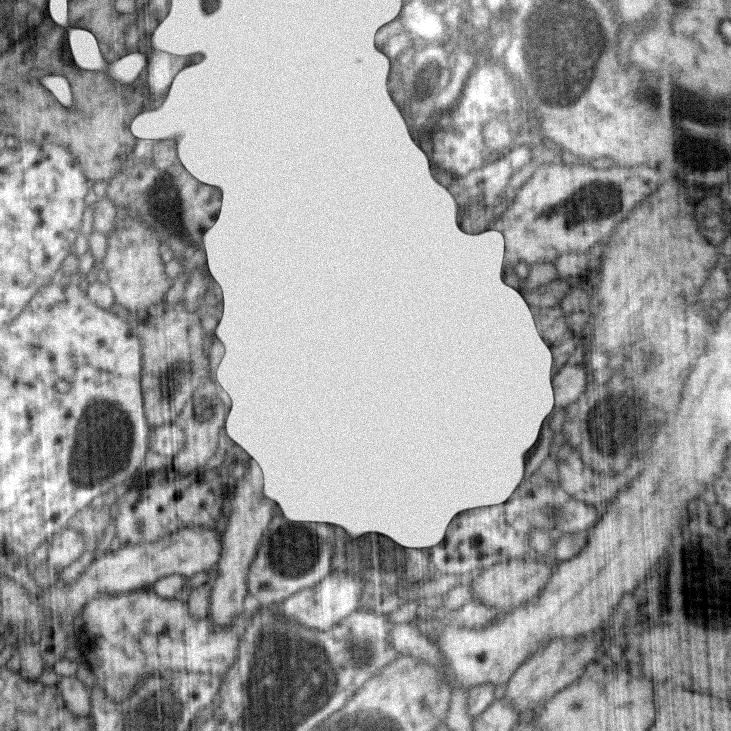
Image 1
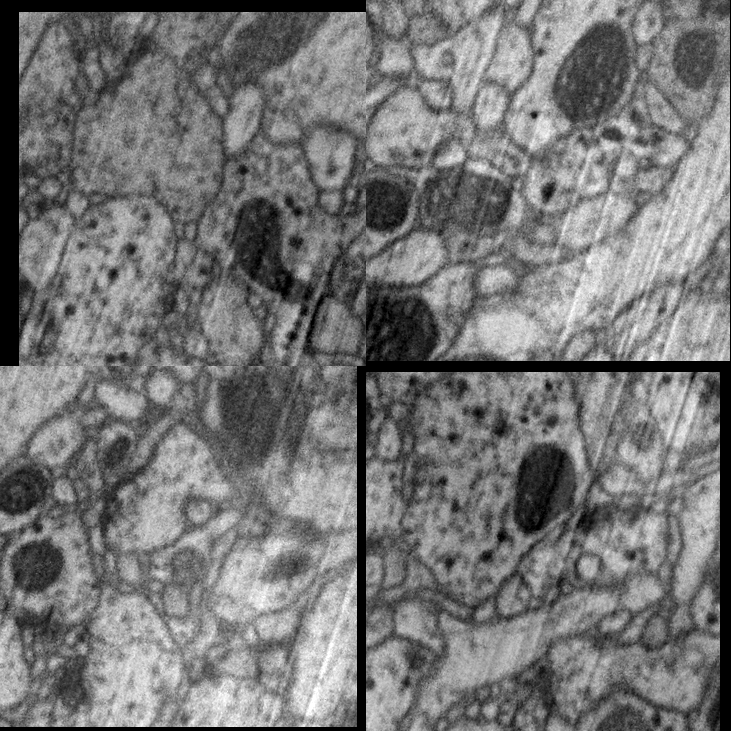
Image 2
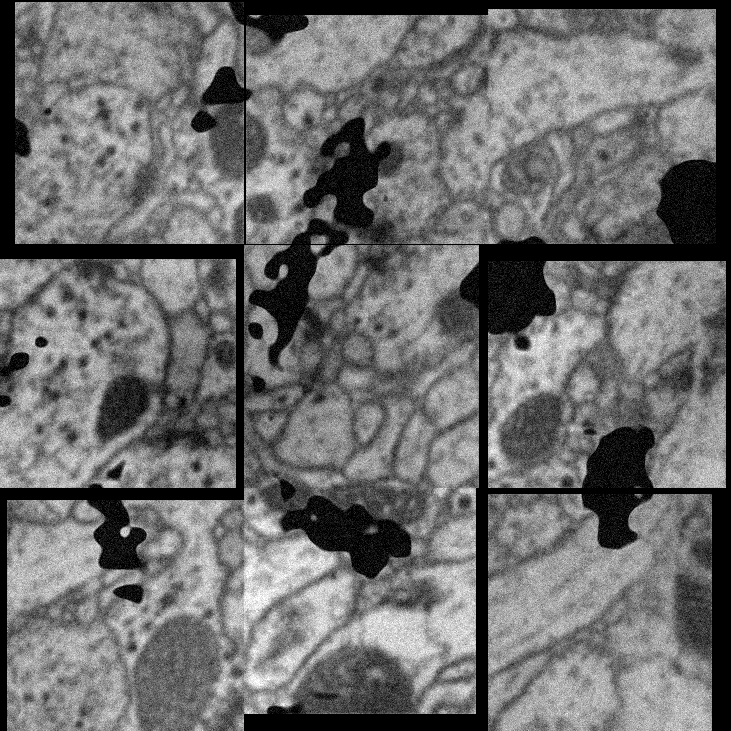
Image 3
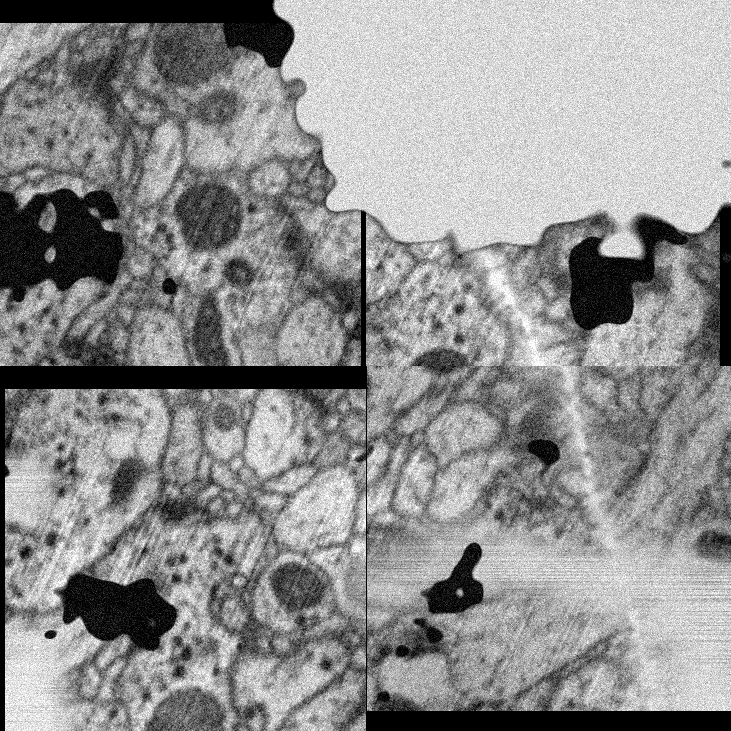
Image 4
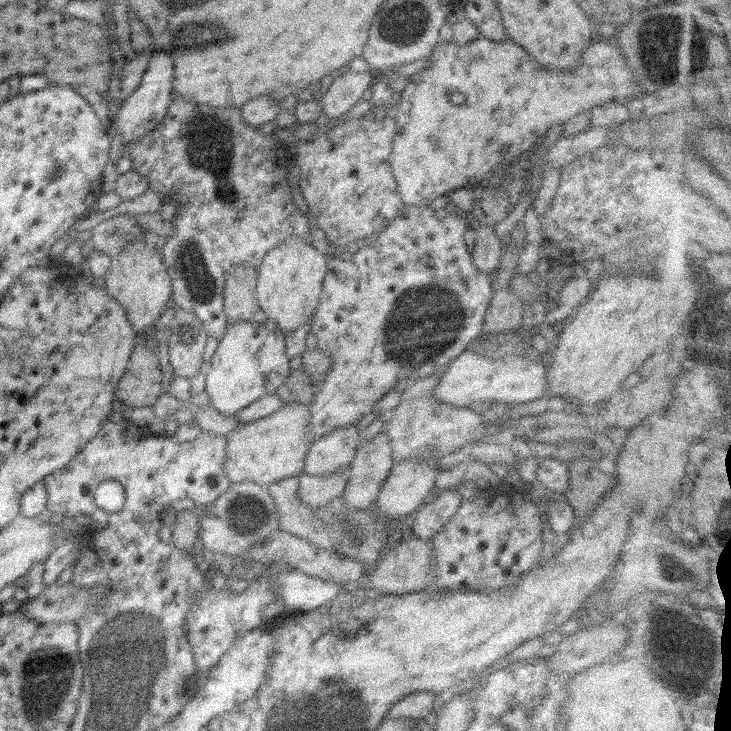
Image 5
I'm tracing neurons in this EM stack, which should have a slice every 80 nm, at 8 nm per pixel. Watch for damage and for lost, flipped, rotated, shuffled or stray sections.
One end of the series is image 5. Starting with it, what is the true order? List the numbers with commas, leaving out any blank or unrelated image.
5, 4, 3, 2, 1

